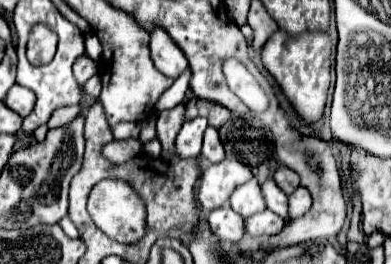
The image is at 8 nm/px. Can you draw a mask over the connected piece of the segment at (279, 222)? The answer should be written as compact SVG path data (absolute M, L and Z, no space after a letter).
M263 210L251 218L247 218L245 222L245 230L247 234L259 238L259 236L273 236L277 232L281 232L281 228L285 226L285 220L279 218L277 214L273 214L271 210Z

